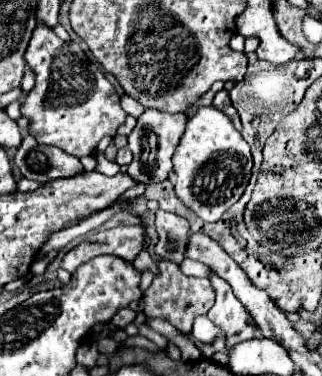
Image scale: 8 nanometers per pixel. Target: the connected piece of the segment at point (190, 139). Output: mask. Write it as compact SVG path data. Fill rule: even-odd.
M200 108L194 118L188 120L184 138L180 140L176 154L172 158L174 162L174 174L176 174L176 196L186 204L196 216L200 216L204 222L218 222L222 214L242 196L244 188L250 182L250 172L252 172L252 154L250 154L250 144L242 138L242 134L232 126L230 118L216 110L216 108Z

